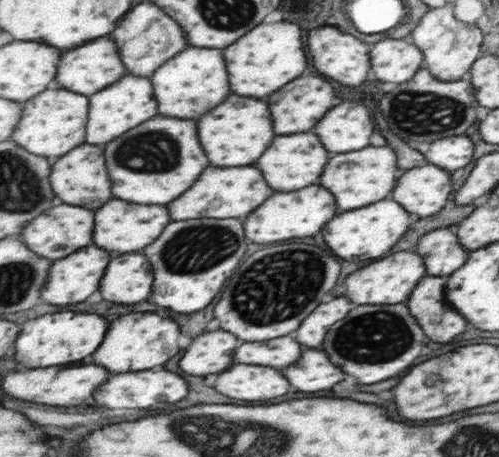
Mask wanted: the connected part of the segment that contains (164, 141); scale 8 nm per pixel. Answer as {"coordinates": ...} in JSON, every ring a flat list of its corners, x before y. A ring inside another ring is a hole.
{"coordinates":[[162,115,112,141,112,145,106,147,106,157,116,197,142,205,172,203,210,167,198,137,198,123],[162,165,166,165,166,171,158,171]]}

